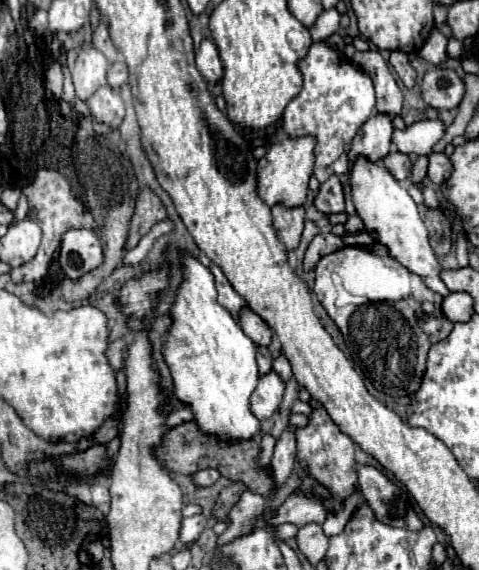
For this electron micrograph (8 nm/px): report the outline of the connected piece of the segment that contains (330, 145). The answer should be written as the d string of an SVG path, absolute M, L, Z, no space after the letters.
M314 43L310 47L306 59L300 61L300 73L304 77L304 87L298 97L288 103L282 115L282 129L290 137L312 135L316 139L314 165L328 167L354 139L362 121L374 113L374 81L368 73L356 69L348 59L340 57L328 43Z

